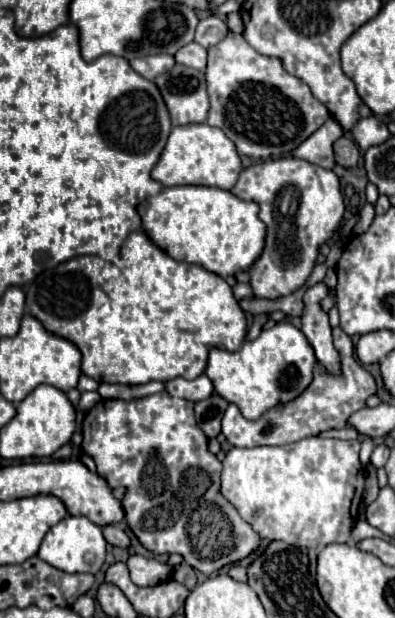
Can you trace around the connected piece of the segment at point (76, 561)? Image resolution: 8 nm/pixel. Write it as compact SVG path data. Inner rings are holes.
M66 516L64 520L60 520L56 526L52 526L48 530L48 534L44 536L38 556L48 562L50 566L56 566L58 570L64 572L90 572L96 574L102 564L104 564L104 556L106 556L106 540L102 536L102 528L96 526L94 522L90 522L84 516Z

